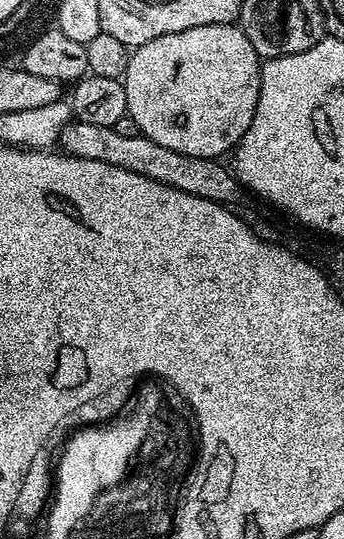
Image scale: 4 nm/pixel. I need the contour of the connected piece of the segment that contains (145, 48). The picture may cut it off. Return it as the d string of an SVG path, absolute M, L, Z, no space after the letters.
M234 23L200 25L196 29L184 29L180 33L168 33L133 48L128 69L124 76L128 114L142 133L167 149L190 157L218 159L226 151L233 152L248 133L252 117L256 113L256 101L260 97L263 60L258 58L252 41Z

